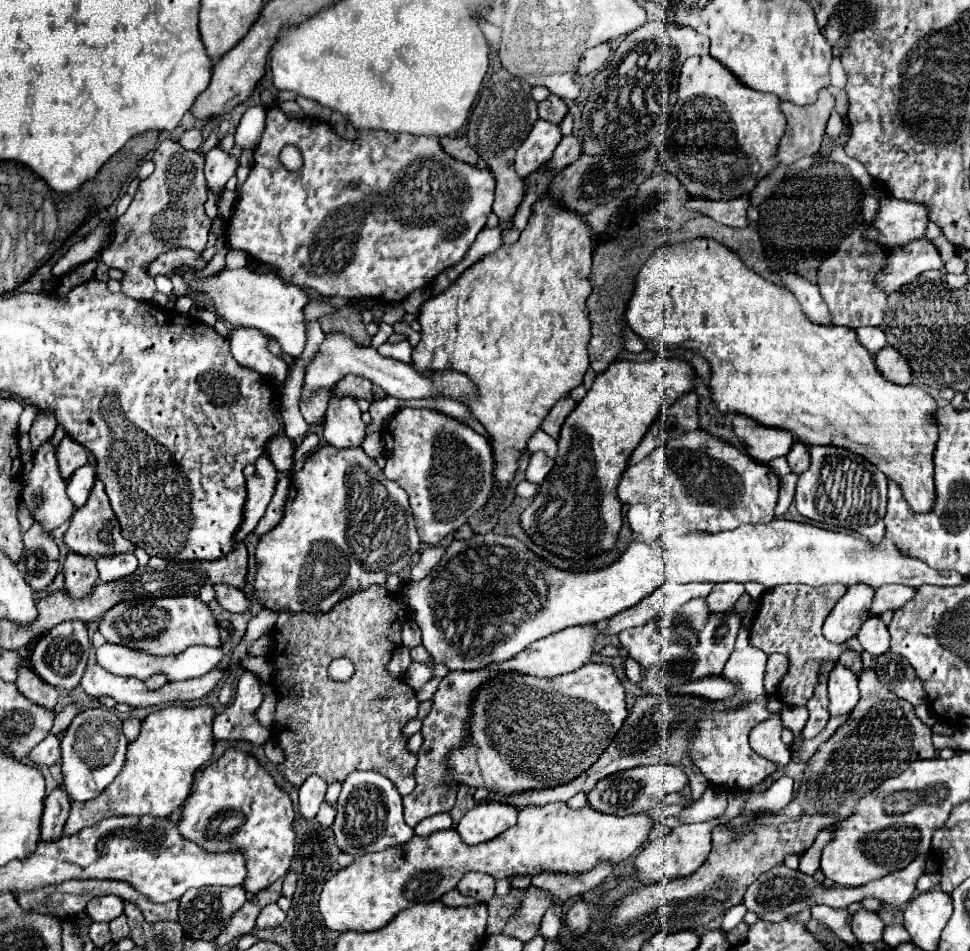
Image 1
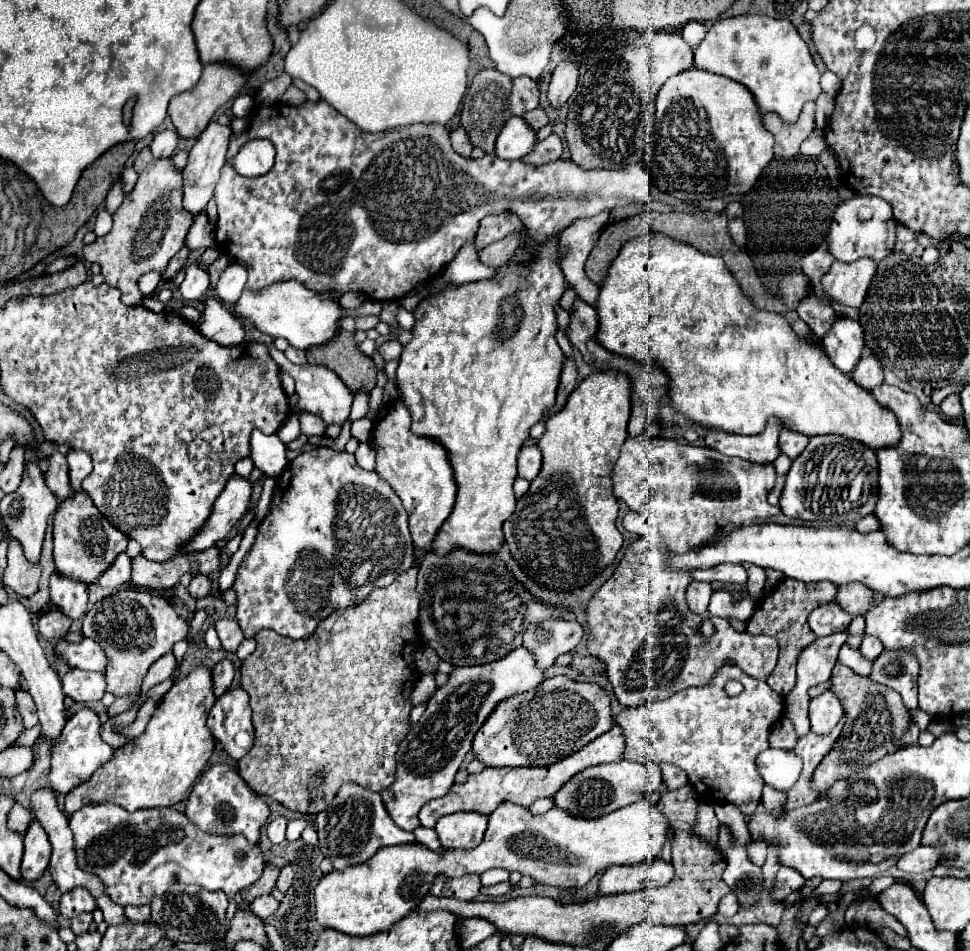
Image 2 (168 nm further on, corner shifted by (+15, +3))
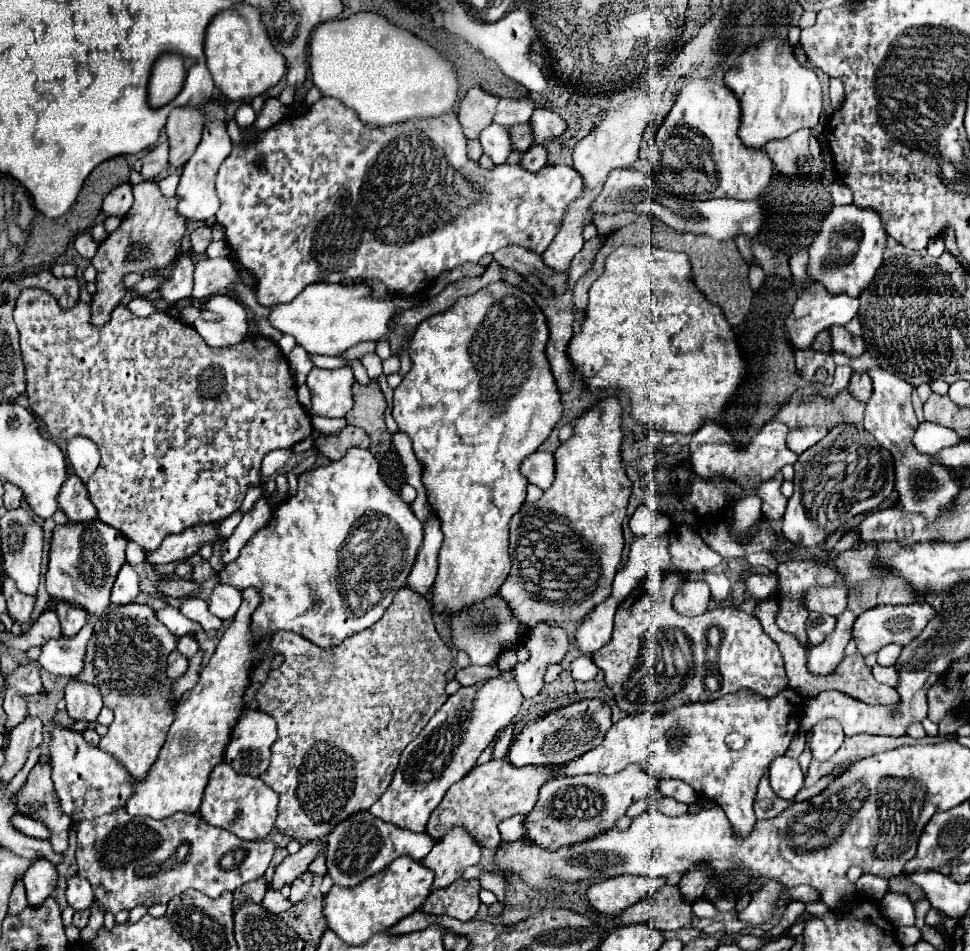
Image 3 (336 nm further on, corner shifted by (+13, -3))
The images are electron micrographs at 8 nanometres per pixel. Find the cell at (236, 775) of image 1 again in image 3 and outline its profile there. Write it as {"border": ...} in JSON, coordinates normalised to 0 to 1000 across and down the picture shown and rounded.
{"border":[[[226,801],[218,810],[215,822],[209,833],[209,843],[205,848],[205,856],[213,866],[230,871],[251,883],[271,883],[284,869],[286,843],[286,835],[271,820],[246,814],[234,801]]]}

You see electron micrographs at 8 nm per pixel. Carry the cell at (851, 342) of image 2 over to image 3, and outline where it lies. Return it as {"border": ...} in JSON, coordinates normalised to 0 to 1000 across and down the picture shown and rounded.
{"border":[[[863,385],[863,389],[861,389],[861,402],[859,402],[859,406],[851,408],[848,414],[861,416],[867,408],[873,408],[873,404],[875,404],[875,400],[877,400],[877,393],[879,393],[879,389],[877,389],[875,385]]]}

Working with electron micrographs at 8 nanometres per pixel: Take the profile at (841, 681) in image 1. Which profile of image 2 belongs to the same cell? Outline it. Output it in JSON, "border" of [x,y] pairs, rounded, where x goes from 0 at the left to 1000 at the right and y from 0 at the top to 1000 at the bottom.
{"border":[[[851,726],[846,732],[836,736],[834,755],[836,755],[836,768],[842,774],[853,774],[867,757],[867,753],[869,753],[869,742],[857,726]]]}

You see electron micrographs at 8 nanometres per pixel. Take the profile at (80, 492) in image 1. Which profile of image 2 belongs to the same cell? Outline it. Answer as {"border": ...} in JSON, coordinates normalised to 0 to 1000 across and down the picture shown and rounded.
{"border":[[[71,473],[69,486],[71,486],[73,511],[77,517],[81,517],[86,503],[90,503],[90,498],[96,494],[96,486],[94,486],[92,477],[88,477],[86,473]]]}

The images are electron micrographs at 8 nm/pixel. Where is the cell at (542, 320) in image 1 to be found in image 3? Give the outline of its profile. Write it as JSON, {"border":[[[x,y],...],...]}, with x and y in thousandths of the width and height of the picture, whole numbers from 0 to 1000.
{"border":[[[514,294],[514,299],[504,299],[488,311],[473,313],[459,328],[438,334],[422,362],[426,383],[407,408],[405,440],[411,452],[424,461],[436,488],[442,528],[459,562],[446,616],[446,635],[457,646],[467,646],[490,631],[512,625],[525,604],[525,547],[539,532],[543,513],[535,488],[562,465],[578,440],[578,416],[562,372],[564,358],[562,330],[547,309]]]}

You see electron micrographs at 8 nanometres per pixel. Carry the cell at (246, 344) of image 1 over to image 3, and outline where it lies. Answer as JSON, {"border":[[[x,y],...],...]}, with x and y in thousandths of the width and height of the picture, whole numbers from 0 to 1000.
{"border":[[[185,267],[182,280],[174,290],[174,297],[166,301],[166,311],[172,318],[182,318],[189,313],[197,313],[199,307],[199,275],[193,267]]]}

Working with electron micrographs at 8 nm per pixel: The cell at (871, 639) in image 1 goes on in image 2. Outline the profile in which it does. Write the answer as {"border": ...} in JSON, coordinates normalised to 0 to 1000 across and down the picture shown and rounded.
{"border":[[[890,669],[890,677],[886,681],[886,686],[894,692],[894,694],[904,694],[906,688],[910,686],[910,677],[902,671],[902,669]]]}

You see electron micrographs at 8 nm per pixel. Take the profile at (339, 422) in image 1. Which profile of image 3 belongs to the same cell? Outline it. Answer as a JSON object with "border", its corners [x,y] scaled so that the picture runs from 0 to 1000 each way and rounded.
{"border":[[[360,385],[347,389],[323,387],[319,391],[316,404],[321,412],[321,437],[354,440],[364,427],[364,391]]]}

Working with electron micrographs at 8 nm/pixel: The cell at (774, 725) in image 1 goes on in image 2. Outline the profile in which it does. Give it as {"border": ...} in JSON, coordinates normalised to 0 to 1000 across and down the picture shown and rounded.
{"border":[[[793,787],[780,795],[780,808],[789,824],[801,831],[813,831],[824,820],[828,801],[818,789]]]}

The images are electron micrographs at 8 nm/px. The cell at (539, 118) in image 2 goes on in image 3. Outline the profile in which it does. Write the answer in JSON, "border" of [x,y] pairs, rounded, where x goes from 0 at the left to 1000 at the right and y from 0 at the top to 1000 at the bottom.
{"border":[[[545,128],[529,132],[529,135],[525,135],[525,139],[527,139],[527,145],[529,145],[529,156],[531,158],[543,158],[552,151],[549,135],[545,132]]]}

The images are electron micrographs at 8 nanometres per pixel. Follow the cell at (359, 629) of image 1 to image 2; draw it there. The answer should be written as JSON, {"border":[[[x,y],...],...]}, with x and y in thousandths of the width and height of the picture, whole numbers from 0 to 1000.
{"border":[[[424,597],[422,601],[409,606],[409,610],[405,614],[401,614],[399,618],[385,620],[380,625],[380,629],[376,629],[376,633],[372,633],[364,639],[358,639],[358,641],[347,641],[347,646],[341,646],[339,650],[335,650],[327,658],[325,667],[321,667],[319,671],[300,673],[300,671],[288,669],[281,662],[269,662],[263,669],[265,681],[248,700],[248,719],[251,719],[251,726],[259,732],[263,782],[257,789],[257,793],[244,801],[251,820],[263,833],[279,837],[281,841],[286,841],[288,845],[292,845],[300,854],[308,854],[308,856],[314,856],[314,858],[327,858],[329,854],[333,854],[341,848],[343,839],[347,837],[349,826],[356,824],[356,822],[368,822],[370,826],[376,826],[378,831],[385,831],[385,833],[393,833],[393,831],[397,831],[405,824],[405,820],[407,820],[407,793],[409,793],[409,787],[411,787],[413,778],[424,768],[424,763],[422,763],[422,751],[426,747],[424,728],[428,726],[430,715],[432,715],[432,707],[430,707],[430,700],[428,700],[428,694],[426,694],[428,683],[434,679],[432,629],[430,629],[428,616],[430,616],[430,597]]]}

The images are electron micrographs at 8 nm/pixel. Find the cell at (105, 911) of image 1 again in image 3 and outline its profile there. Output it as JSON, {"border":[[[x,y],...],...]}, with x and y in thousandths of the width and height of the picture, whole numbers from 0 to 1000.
{"border":[[[75,921],[75,923],[69,927],[67,942],[69,942],[69,951],[71,951],[77,959],[90,957],[90,955],[94,953],[94,948],[96,948],[94,930],[90,930],[90,925],[86,925],[84,921]]]}

